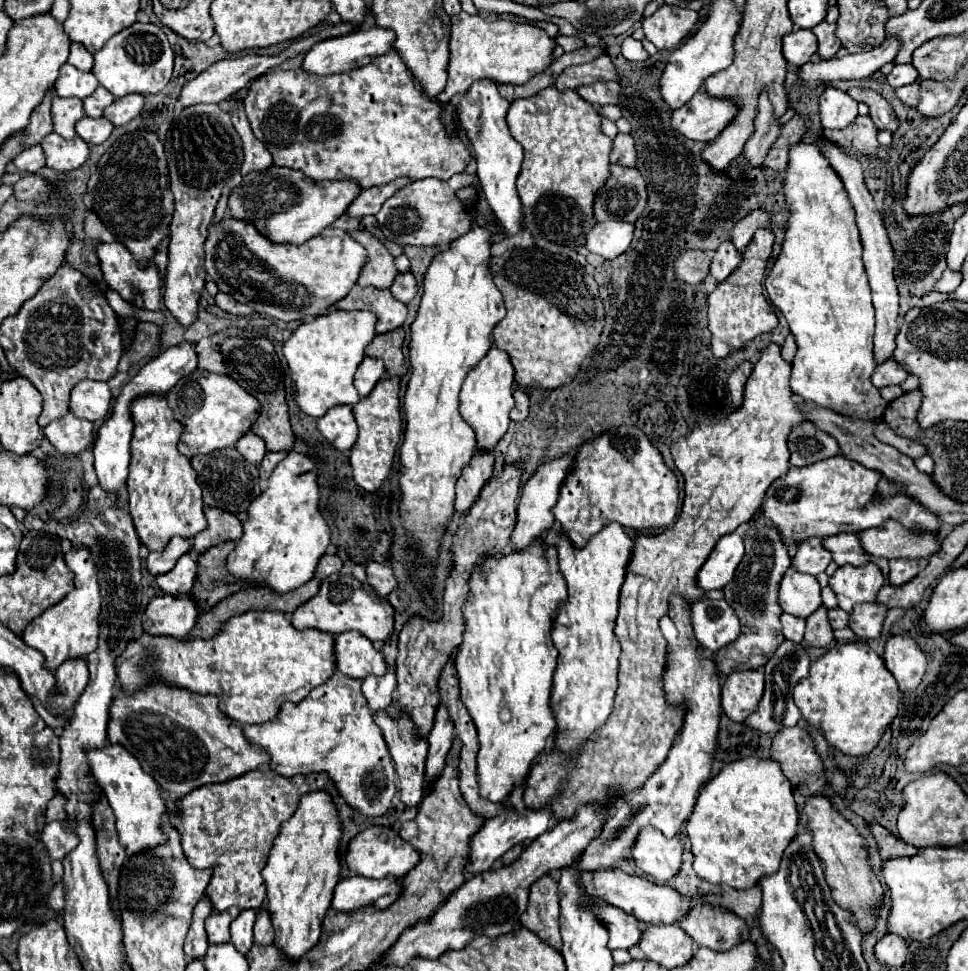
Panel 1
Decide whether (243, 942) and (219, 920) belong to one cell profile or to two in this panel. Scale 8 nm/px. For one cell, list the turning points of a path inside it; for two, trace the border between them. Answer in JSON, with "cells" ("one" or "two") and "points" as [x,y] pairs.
{"cells":"two","points":[[230,942],[230,925],[232,924],[232,921],[234,921],[234,919],[236,919],[236,917],[240,914],[241,910]]}

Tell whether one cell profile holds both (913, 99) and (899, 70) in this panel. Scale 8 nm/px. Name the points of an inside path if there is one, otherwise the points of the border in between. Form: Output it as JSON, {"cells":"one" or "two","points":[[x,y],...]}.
{"cells":"two","points":[[895,90],[899,89],[900,87],[904,87],[904,85],[911,85],[914,81],[917,81],[917,78],[919,78]]}

